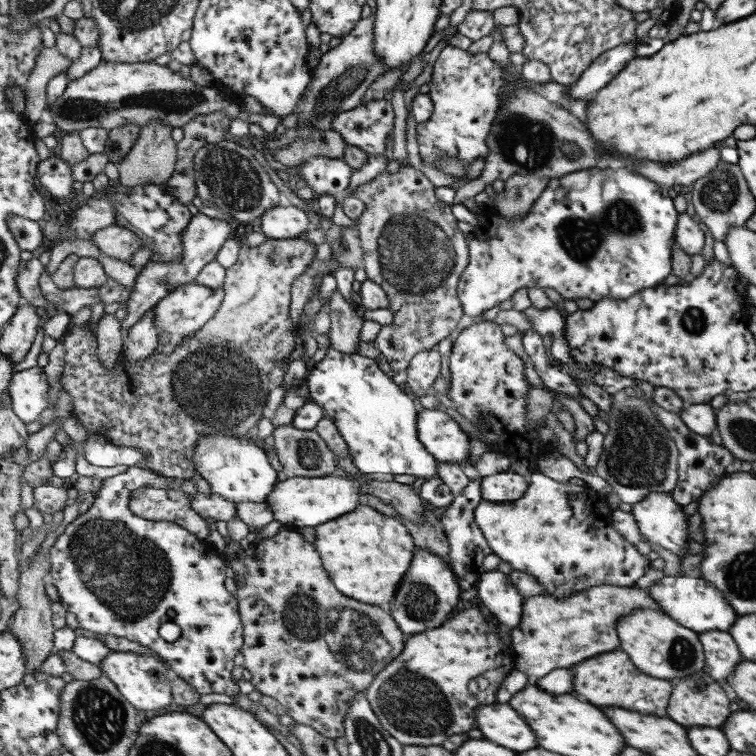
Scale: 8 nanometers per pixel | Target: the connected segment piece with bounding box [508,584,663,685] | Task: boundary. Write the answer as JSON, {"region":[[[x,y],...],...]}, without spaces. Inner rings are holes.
{"region":[[[607,584],[577,592],[563,600],[547,595],[527,598],[523,606],[523,620],[517,628],[508,631],[512,639],[511,647],[515,651],[516,670],[528,674],[530,684],[537,685],[556,668],[573,668],[573,664],[579,664],[601,652],[617,650],[620,640],[617,637],[616,620],[621,615],[637,612],[637,608],[663,613],[653,597],[649,597],[647,590]]]}

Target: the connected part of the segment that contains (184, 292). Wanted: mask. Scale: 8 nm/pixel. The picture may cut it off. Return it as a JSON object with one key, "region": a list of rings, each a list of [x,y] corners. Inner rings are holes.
{"region":[[[194,282],[179,285],[156,304],[154,308],[156,310],[156,328],[159,332],[179,334],[182,337],[194,334],[217,314],[224,302],[225,295],[226,292],[222,287],[211,288]]]}

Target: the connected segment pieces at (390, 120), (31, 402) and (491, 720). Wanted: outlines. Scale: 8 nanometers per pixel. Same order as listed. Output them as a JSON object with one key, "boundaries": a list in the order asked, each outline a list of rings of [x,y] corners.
{"boundaries":[[[[389,100],[364,102],[357,108],[341,112],[333,131],[343,135],[345,143],[358,146],[369,155],[383,155],[387,150],[387,140],[393,134],[395,110]]],[[[41,366],[17,372],[8,386],[14,411],[26,422],[35,422],[50,407],[52,388],[49,376]]],[[[508,703],[481,705],[475,717],[483,738],[519,753],[537,748],[535,732]]]]}

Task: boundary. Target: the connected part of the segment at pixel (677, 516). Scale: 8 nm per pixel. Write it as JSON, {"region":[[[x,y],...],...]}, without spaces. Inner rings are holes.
{"region":[[[647,493],[639,502],[631,505],[630,513],[636,522],[641,536],[649,542],[659,544],[663,548],[678,555],[685,548],[687,540],[687,515],[683,515],[682,507],[673,502],[670,493]]]}

